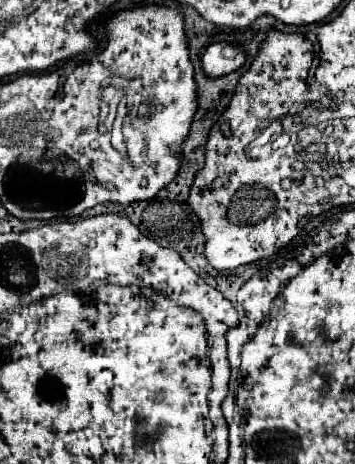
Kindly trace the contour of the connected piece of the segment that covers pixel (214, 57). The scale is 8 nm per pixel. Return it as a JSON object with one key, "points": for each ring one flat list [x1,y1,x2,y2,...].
{"points":[[213,43,201,57,201,71,207,77,223,77,245,63,245,51,231,47,229,43]]}

